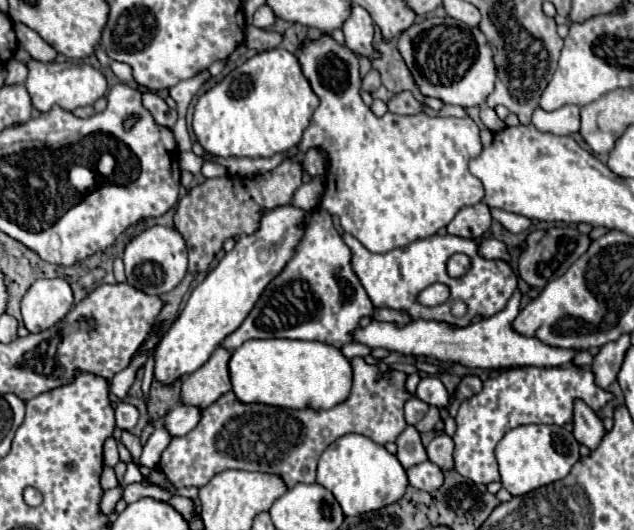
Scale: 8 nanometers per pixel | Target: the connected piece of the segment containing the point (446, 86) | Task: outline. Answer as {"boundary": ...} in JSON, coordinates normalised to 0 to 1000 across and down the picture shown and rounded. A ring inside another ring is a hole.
{"boundary":[[[683,30],[642,53],[626,75],[626,94],[667,181],[692,185],[702,196],[743,204],[765,196],[765,185],[778,174],[778,98],[756,53],[743,53],[708,30]]]}

